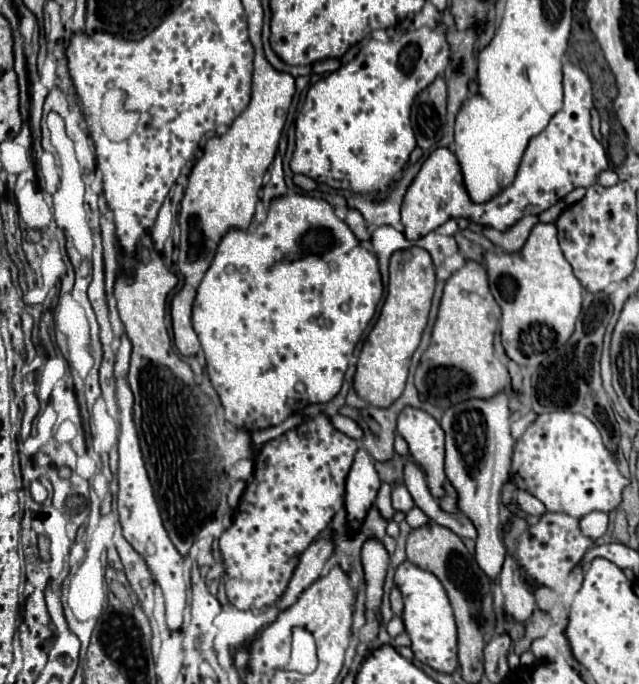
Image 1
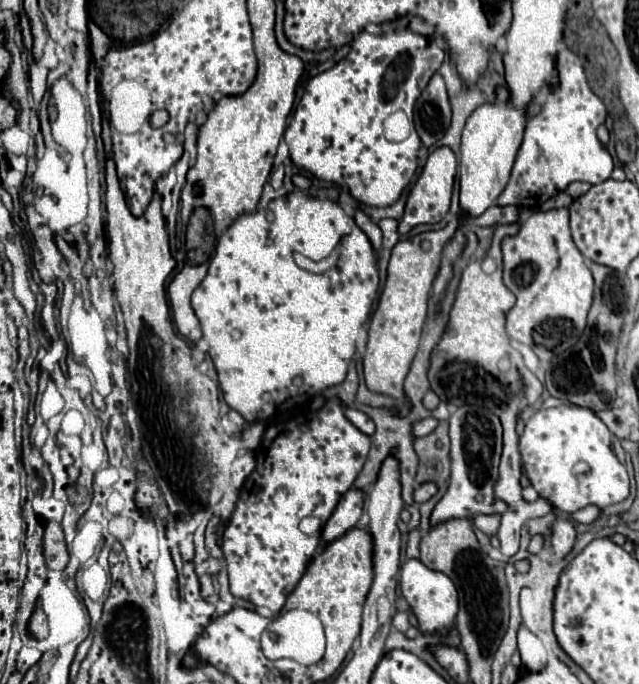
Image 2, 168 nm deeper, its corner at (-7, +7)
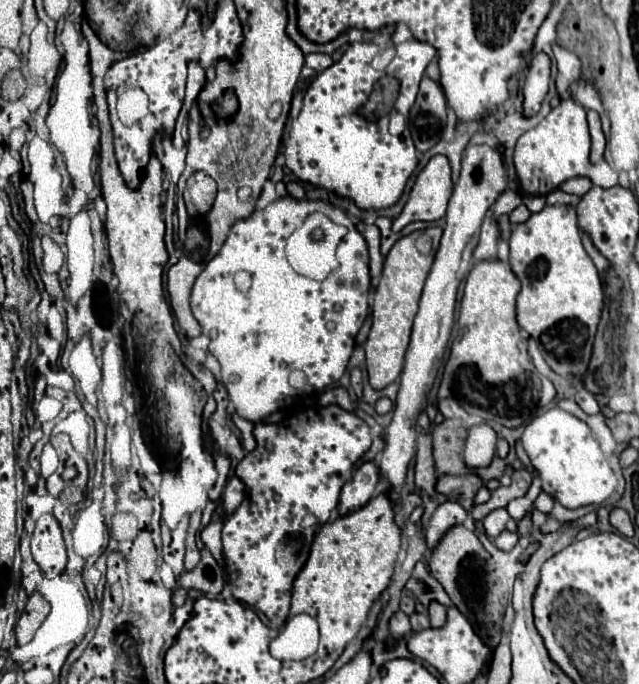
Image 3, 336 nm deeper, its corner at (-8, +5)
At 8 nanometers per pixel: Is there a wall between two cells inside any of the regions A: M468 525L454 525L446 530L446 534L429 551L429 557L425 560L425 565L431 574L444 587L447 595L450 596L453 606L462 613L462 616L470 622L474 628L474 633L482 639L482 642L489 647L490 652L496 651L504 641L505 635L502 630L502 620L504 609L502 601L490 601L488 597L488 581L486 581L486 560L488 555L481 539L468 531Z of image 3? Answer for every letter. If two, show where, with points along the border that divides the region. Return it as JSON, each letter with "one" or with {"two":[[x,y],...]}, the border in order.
{"A":"one"}

